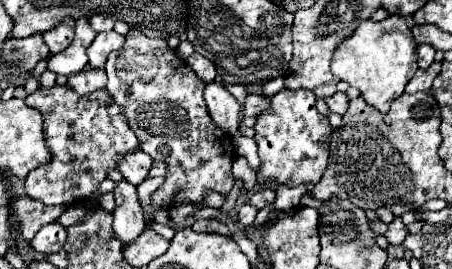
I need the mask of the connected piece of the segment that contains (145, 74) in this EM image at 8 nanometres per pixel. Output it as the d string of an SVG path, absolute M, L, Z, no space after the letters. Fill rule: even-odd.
M130 28L122 48L108 56L106 74L106 90L128 118L128 126L140 140L140 150L150 154L152 160L166 162L164 184L152 194L154 210L172 208L180 202L198 204L208 190L230 192L234 186L234 144L208 116L202 98L206 84L166 40L154 40L138 28Z

